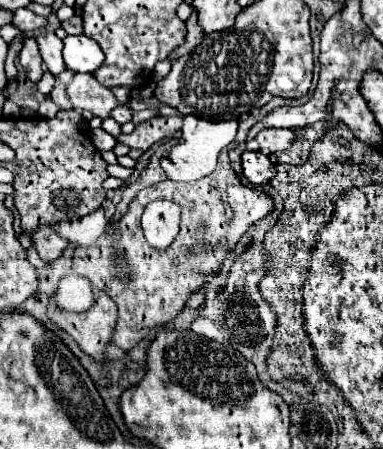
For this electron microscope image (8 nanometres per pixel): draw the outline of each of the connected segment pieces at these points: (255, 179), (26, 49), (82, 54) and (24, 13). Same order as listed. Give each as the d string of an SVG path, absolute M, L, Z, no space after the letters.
M243 152L241 160L243 160L241 162L243 176L255 186L269 182L277 174L271 160L261 152Z
M27 38L23 42L23 50L19 54L19 62L25 68L27 76L31 82L39 82L43 76L43 62L41 62L41 52L35 42L35 38Z
M85 34L67 36L63 40L63 60L71 72L95 72L103 62L103 52L99 44Z
M19 8L13 12L13 22L11 22L15 28L19 28L21 32L29 32L29 30L35 30L35 28L41 28L45 24L45 18L29 12L27 8Z

